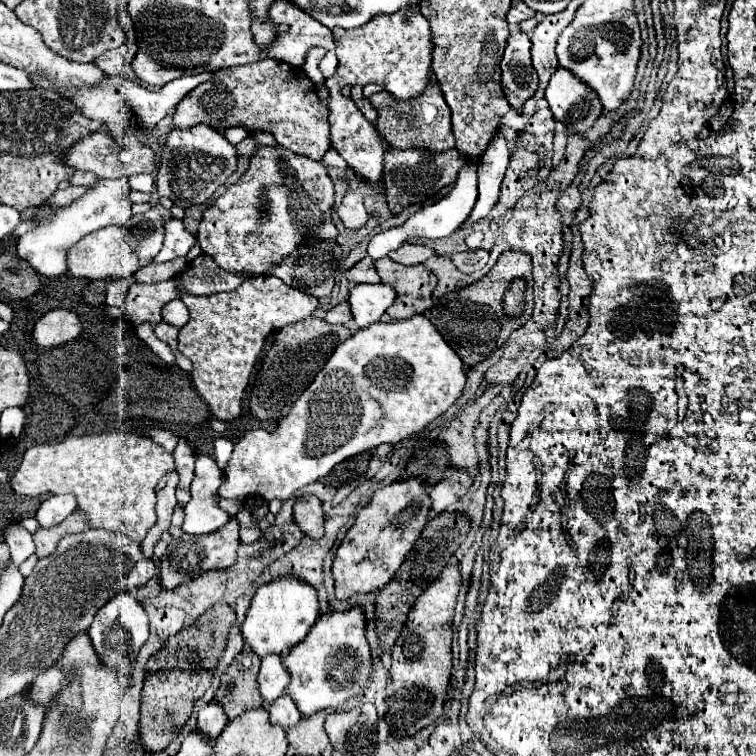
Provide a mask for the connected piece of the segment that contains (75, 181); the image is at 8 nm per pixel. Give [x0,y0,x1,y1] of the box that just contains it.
[68,172,98,186]

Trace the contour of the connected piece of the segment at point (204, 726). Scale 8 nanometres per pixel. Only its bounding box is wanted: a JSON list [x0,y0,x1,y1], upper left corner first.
[196,704,228,738]

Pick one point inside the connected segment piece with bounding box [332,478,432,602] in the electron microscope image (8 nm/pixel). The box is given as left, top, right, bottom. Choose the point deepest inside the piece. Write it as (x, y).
(386, 528)

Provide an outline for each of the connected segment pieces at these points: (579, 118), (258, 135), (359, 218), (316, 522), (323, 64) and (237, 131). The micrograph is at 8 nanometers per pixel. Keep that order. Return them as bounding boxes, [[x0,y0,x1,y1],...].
[[544,66,602,132],[250,130,278,146],[336,180,384,230],[294,496,324,538],[318,52,336,78],[224,126,248,146]]

